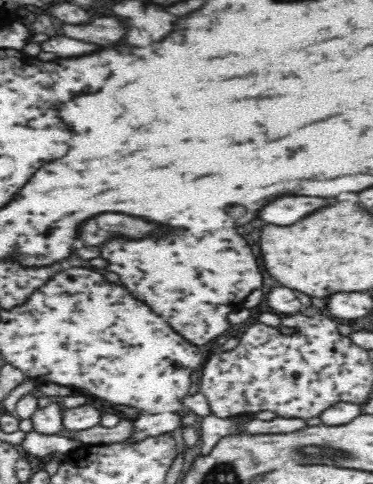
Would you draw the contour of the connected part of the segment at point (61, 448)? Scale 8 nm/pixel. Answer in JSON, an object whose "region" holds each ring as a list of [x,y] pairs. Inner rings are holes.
{"region":[[[36,430],[26,433],[20,449],[24,454],[42,458],[53,454],[69,454],[80,449],[83,443],[60,434],[45,434]]]}

